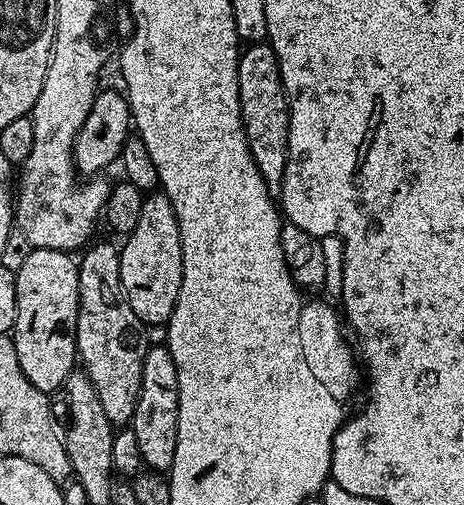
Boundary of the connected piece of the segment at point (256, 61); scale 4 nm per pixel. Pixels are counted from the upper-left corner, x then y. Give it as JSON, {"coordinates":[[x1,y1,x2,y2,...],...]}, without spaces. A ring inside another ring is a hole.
{"coordinates":[[269,42,249,44,238,56,238,88,240,89,240,113,246,130,248,149,260,177,272,189,282,186,284,169,288,165,288,129,290,106,280,77,280,65]]}

